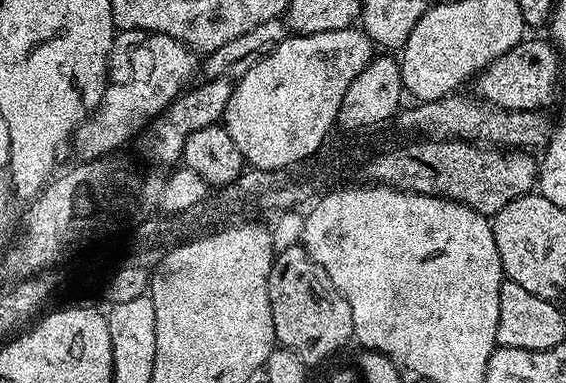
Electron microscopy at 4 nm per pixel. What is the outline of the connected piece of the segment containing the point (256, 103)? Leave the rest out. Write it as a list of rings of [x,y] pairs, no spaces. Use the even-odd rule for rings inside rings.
[[[358,26],[333,29],[333,33],[313,33],[312,35],[288,34],[264,59],[258,59],[232,86],[229,105],[221,120],[227,128],[233,145],[241,149],[246,166],[257,169],[285,169],[295,163],[305,161],[317,149],[328,142],[327,134],[336,126],[341,97],[345,89],[369,65],[373,58],[371,37]]]

